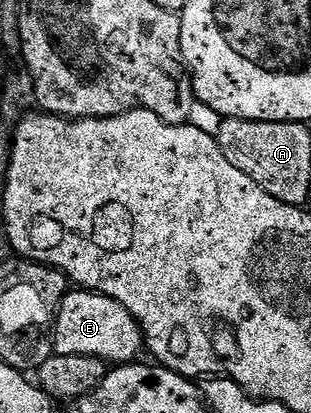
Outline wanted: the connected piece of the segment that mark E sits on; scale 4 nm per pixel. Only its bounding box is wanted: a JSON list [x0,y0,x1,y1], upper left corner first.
[51,291,142,363]

